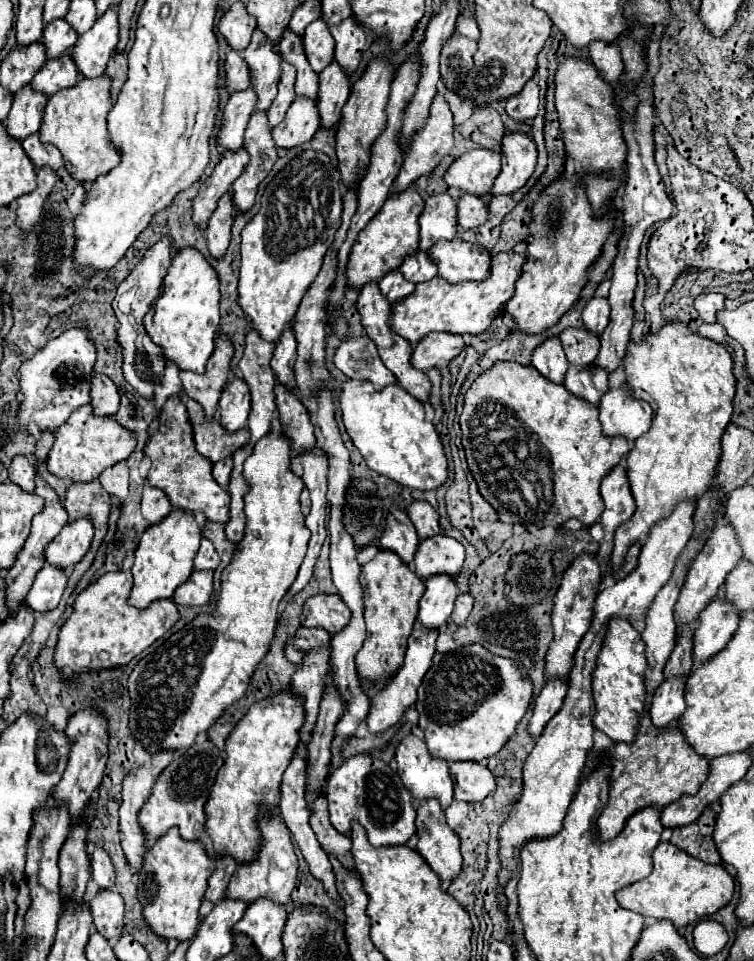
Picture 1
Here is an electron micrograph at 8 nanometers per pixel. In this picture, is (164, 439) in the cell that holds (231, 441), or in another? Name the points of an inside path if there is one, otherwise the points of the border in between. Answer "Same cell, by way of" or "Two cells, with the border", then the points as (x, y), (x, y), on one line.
Two cells, with the border (178, 394), (181, 402), (187, 409), (189, 420), (194, 426), (197, 450), (214, 463)

